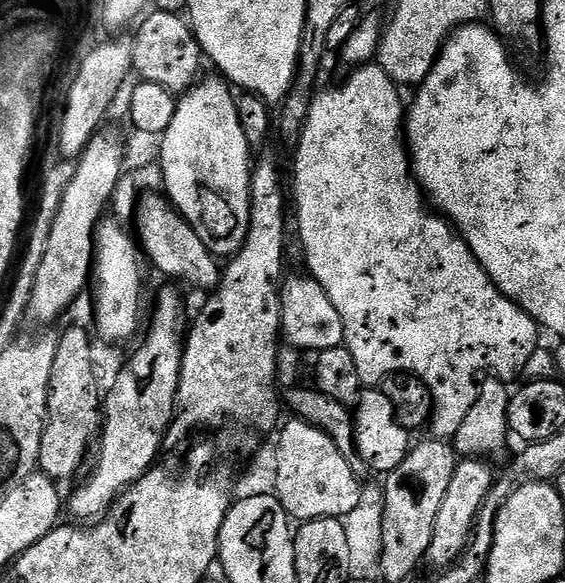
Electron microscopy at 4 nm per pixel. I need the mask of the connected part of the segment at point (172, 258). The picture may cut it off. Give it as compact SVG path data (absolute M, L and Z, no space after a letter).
M147 191L140 196L139 204L135 207L133 224L139 228L137 241L146 260L151 260L165 276L188 281L199 289L207 289L206 291L213 291L219 286L220 262L207 248L203 234L183 217L179 209L162 192Z

